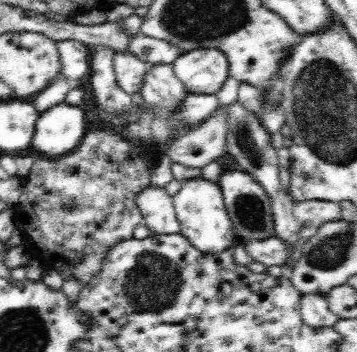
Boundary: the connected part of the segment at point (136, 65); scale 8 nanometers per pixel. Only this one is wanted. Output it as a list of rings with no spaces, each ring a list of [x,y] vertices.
[[[117,52],[114,55],[114,70],[119,88],[130,94],[139,92],[149,65],[149,62],[141,61],[129,52]]]

